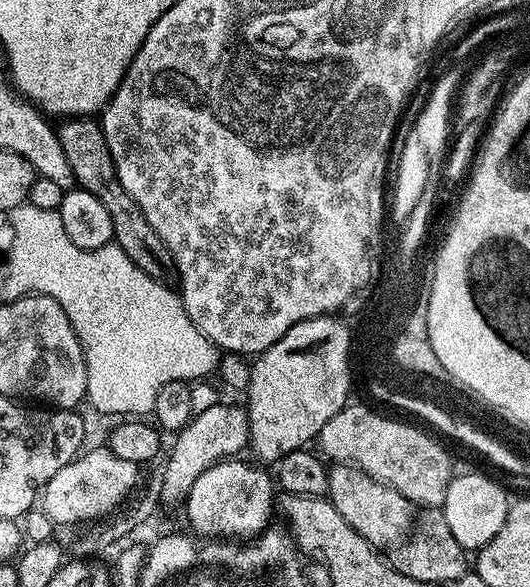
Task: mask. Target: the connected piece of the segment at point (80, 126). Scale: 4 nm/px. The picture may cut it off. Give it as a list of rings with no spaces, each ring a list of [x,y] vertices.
[[[66,118],[57,125],[56,131],[64,155],[68,158],[68,166],[72,168],[72,174],[77,180],[77,187],[96,194],[96,198],[104,202],[108,214],[112,214],[113,243],[118,244],[120,250],[124,250],[124,254],[128,254],[128,258],[132,258],[132,262],[136,262],[136,266],[144,270],[144,274],[156,278],[161,284],[173,285],[177,281],[178,271],[172,254],[164,238],[160,238],[160,234],[156,234],[156,230],[148,226],[148,218],[144,218],[144,212],[140,210],[140,206],[136,206],[132,194],[128,194],[128,190],[124,190],[124,186],[118,180],[116,166],[112,162],[112,154],[108,150],[101,123],[94,118]]]

